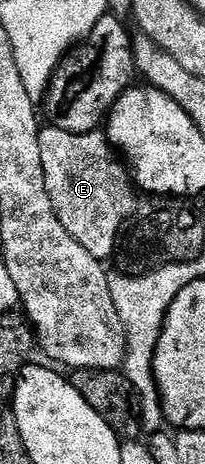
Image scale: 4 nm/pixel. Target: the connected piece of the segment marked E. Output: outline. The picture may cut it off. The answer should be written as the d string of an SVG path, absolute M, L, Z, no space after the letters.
M45 127L37 134L39 155L43 165L47 203L67 235L97 261L112 258L121 231L121 185L130 184L131 174L119 160L104 132L68 133Z

